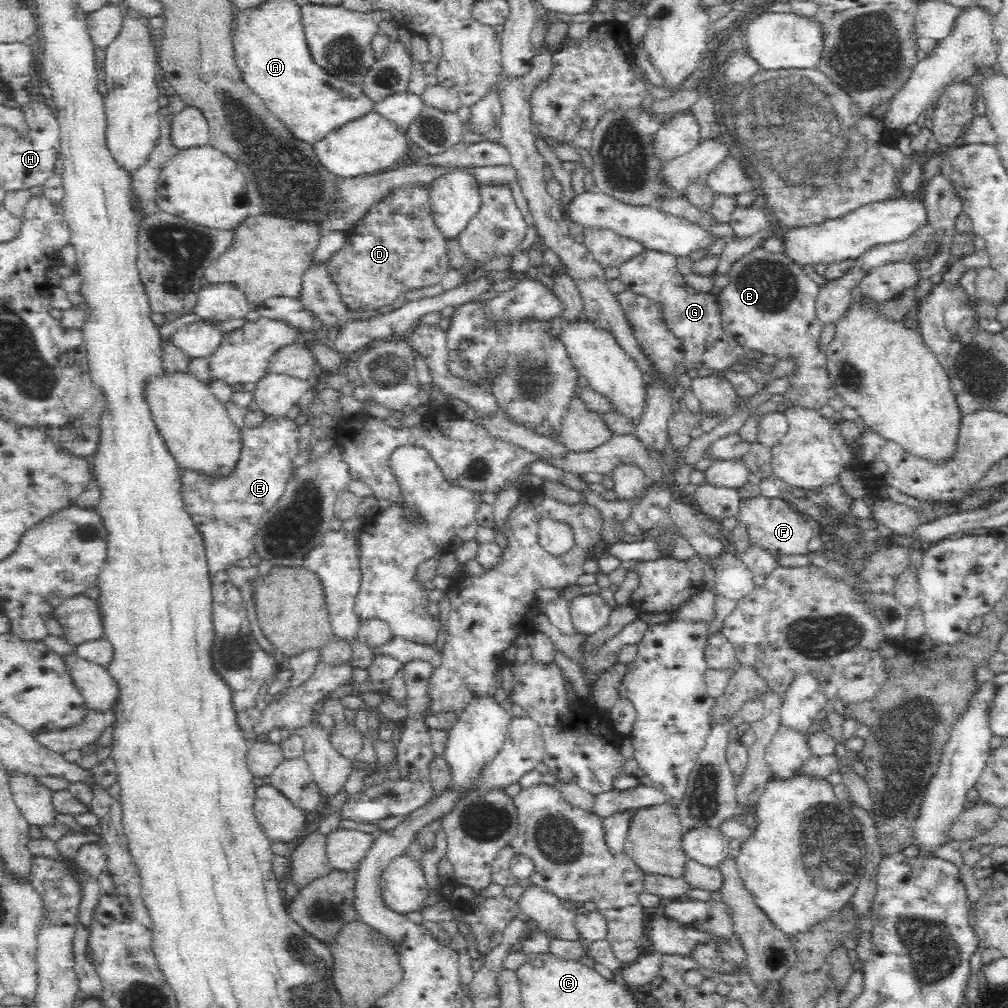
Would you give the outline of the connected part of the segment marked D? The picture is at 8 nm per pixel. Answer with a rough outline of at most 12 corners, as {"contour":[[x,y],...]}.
{"contour":[[425,182],[384,194],[325,270],[372,314],[451,267]]}

